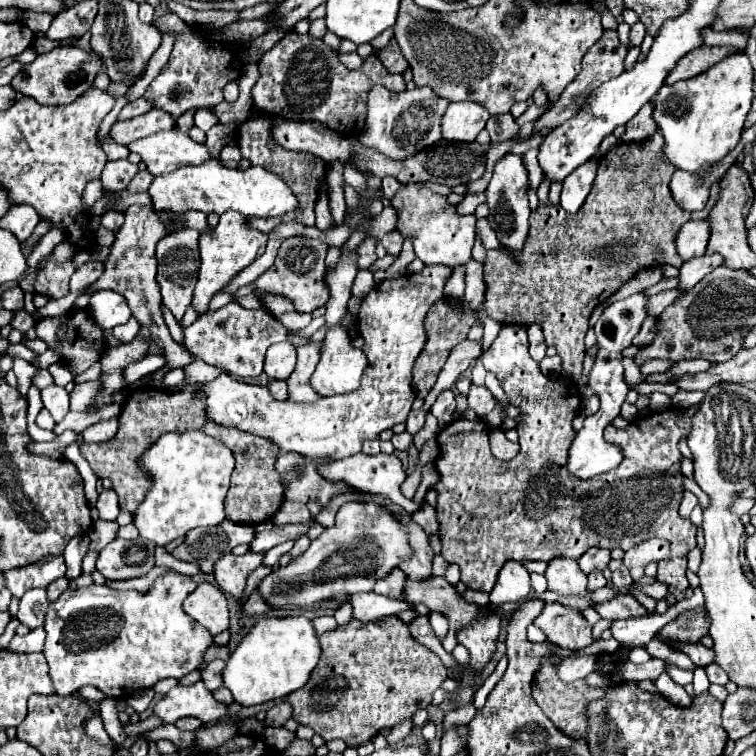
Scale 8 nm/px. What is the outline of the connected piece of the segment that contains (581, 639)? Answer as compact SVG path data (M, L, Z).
M546 604L534 620L534 626L546 634L548 642L560 648L578 650L594 644L592 626L584 620L584 616L578 610L560 604Z

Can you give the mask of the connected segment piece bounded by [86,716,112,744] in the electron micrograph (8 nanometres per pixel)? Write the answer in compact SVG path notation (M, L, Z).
M94 716L94 718L90 718L90 720L86 722L86 732L90 732L90 736L94 736L96 740L100 740L100 744L112 742L110 736L106 734L106 730L104 730L104 724L102 724L100 716Z

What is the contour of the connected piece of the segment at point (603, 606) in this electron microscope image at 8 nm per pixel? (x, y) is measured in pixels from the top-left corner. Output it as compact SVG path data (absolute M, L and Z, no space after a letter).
M618 594L608 602L594 604L594 610L600 614L600 618L610 618L610 620L649 614L642 604L638 604L638 600L632 594Z

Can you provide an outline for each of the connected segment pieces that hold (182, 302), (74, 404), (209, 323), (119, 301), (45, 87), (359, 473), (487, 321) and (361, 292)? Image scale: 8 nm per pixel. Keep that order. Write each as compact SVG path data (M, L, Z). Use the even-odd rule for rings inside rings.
M182 228L176 232L166 234L158 246L156 246L156 258L158 258L158 274L156 282L162 292L162 304L174 314L174 318L180 322L186 308L190 306L192 300L192 290L194 290L194 280L198 280L198 232L190 228Z
M98 380L76 384L70 394L70 410L82 412L82 408L86 408L86 404L90 404L90 400L94 400L94 388L98 388Z
M236 302L198 316L196 322L184 330L184 346L190 354L234 376L260 376L268 346L284 342L286 338L288 330L266 310L246 310Z
M112 290L94 292L90 296L88 310L102 330L112 330L114 326L126 324L132 316L132 310L128 308L126 298Z
M64 44L64 46L54 48L52 52L36 56L34 62L20 68L20 72L12 78L10 86L16 92L20 92L22 96L30 96L30 98L38 100L40 104L70 104L92 86L96 74L102 68L104 68L104 64L100 62L96 52L88 54L76 46Z
M358 454L358 456L350 456L346 460L334 460L330 464L320 464L318 474L328 480L328 482L342 482L350 488L356 488L360 492L370 492L370 494L382 494L386 498L390 498L394 504L398 504L400 508L404 508L404 512L414 514L418 510L422 510L422 504L416 504L412 500L406 500L400 492L400 484L406 480L406 472L402 468L402 462L394 456L394 454L378 454L378 456L366 456L366 454Z
M482 305L477 308L478 320L484 326L484 334L482 338L482 348L487 349L497 337L501 330L502 324L490 318L485 312Z
M360 270L356 280L354 280L354 286L352 286L352 294L362 298L366 296L366 292L370 292L370 288L374 288L374 278L372 278L372 272L368 270Z

